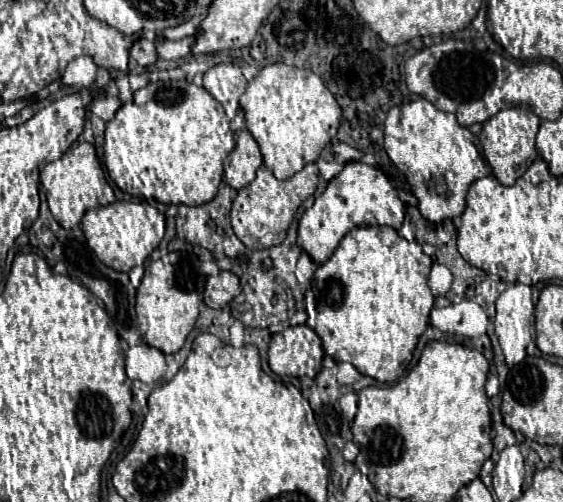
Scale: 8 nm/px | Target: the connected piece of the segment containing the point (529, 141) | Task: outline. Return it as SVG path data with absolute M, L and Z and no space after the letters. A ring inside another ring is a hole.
M509 107L493 115L489 121L485 121L483 131L479 135L483 155L489 161L493 175L503 183L503 185L513 185L525 171L527 167L535 161L537 149L535 149L535 135L539 129L541 119L527 107Z

